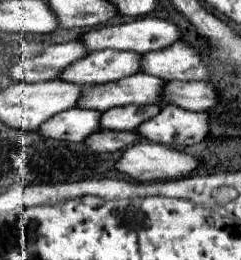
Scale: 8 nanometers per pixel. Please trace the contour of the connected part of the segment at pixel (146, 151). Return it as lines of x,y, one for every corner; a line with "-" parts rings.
147,141
127,147
115,163
117,171
139,183
177,179
181,175
189,175
195,167
197,161
191,155
169,149
167,145
153,145

